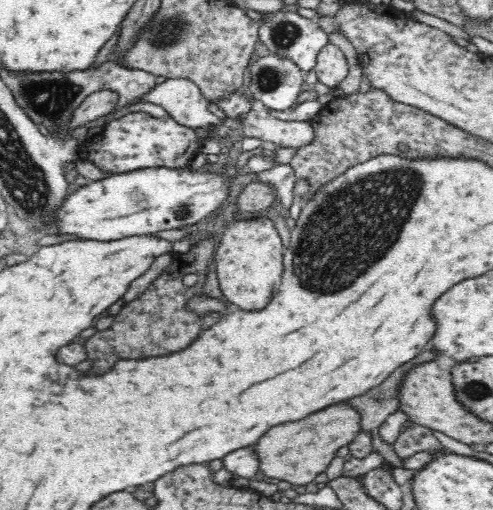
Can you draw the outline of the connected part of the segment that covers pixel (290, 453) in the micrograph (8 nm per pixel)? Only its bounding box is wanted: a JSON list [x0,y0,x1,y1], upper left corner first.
[256,399,361,486]

